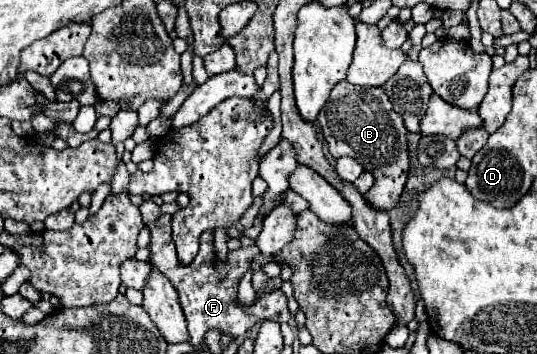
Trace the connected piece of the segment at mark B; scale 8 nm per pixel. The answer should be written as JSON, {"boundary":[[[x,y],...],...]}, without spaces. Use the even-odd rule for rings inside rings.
{"boundary":[[[348,81],[334,85],[328,105],[318,115],[324,139],[332,157],[356,157],[356,161],[376,177],[374,187],[364,195],[366,201],[382,211],[392,209],[404,189],[408,175],[408,143],[402,117],[392,109],[382,87],[358,87]]]}

